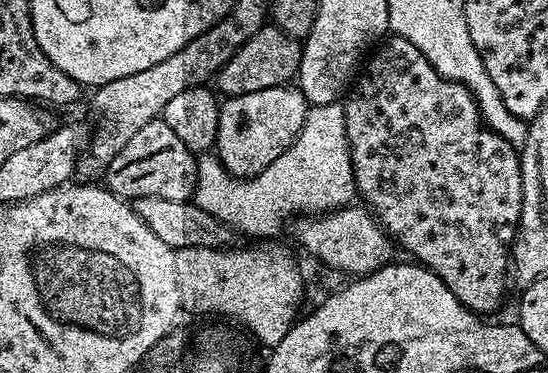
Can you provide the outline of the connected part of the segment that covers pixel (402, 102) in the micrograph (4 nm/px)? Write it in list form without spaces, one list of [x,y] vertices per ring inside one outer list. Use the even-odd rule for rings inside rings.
[[[401,37],[389,39],[387,38],[365,60],[352,90],[344,99],[346,132],[348,133],[357,194],[360,196],[361,202],[372,212],[374,218],[382,224],[382,228],[391,240],[397,241],[400,247],[400,242],[402,242],[403,249],[410,254],[407,256],[413,257],[421,266],[428,267],[438,274],[440,281],[444,281],[444,285],[448,285],[448,289],[452,289],[454,296],[470,311],[483,317],[489,316],[489,311],[496,310],[505,301],[506,279],[508,283],[508,276],[512,271],[514,232],[518,229],[522,212],[522,160],[515,144],[509,143],[504,137],[500,137],[500,133],[496,133],[486,126],[482,118],[482,110],[478,108],[478,103],[474,99],[473,91],[470,91],[463,83],[445,79],[430,64],[428,57],[424,57],[424,53],[420,53],[420,49],[416,49],[416,45],[412,45],[412,41]]]

